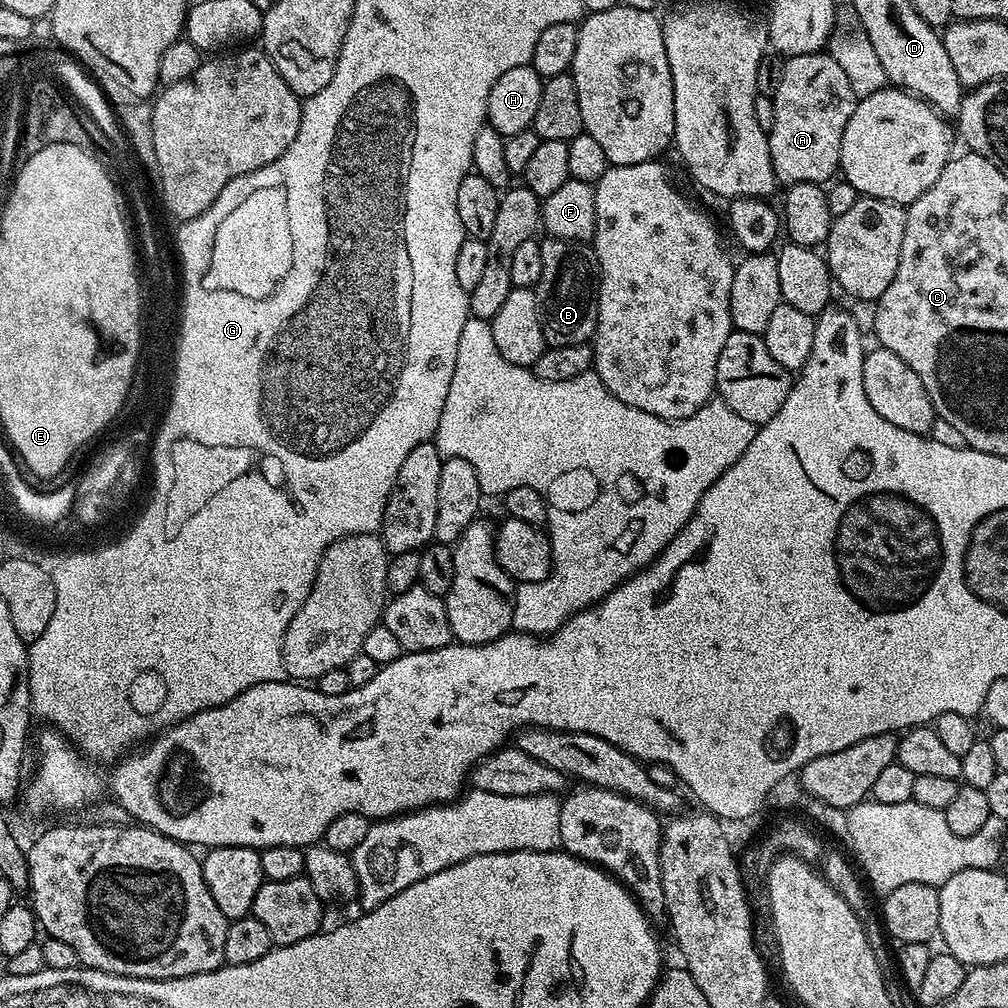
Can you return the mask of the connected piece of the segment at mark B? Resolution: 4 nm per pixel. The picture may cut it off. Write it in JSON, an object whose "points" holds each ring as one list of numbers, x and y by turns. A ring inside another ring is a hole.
{"points":[[549,235,540,240,540,249,542,278,538,278,534,291,545,345,553,348,589,343,596,334,598,322,596,299,600,293,600,267,596,249,588,242]]}

